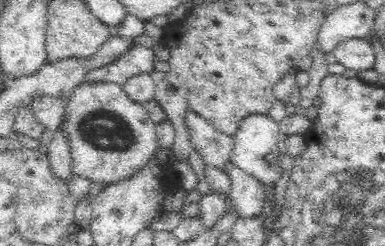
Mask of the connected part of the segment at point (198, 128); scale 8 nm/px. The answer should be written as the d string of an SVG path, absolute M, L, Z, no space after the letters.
M191 109L186 115L186 129L191 144L202 155L204 165L224 171L226 163L231 161L233 137L220 133Z

